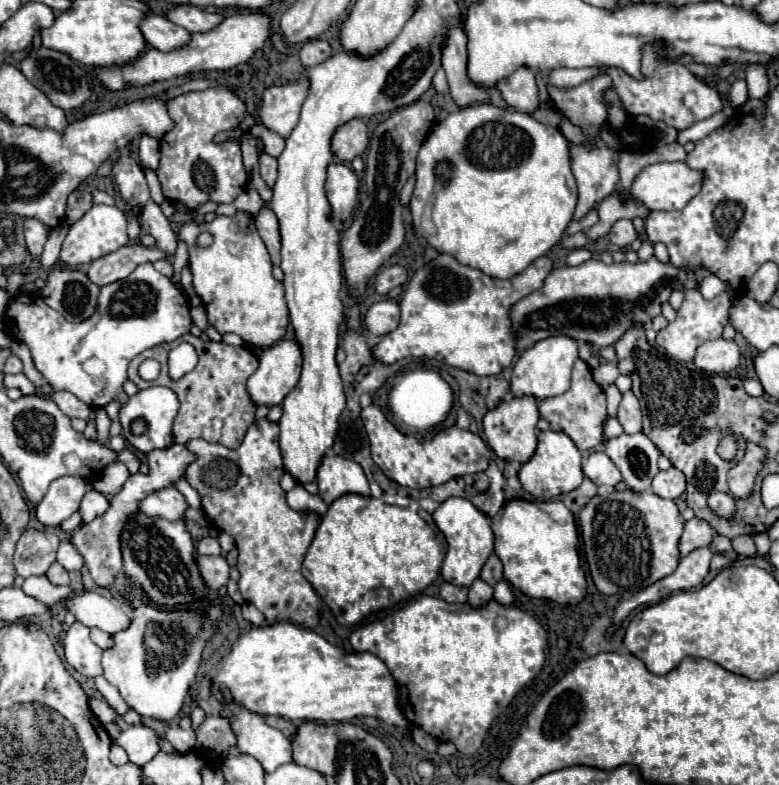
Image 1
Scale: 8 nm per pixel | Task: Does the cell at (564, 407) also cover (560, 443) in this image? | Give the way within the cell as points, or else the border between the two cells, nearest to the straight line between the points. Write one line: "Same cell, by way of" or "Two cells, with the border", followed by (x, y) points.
Two cells, with the border (550, 429), (558, 432), (564, 432), (564, 434), (567, 434), (574, 441), (574, 444), (576, 444), (578, 450), (581, 450), (581, 453), (585, 454)

